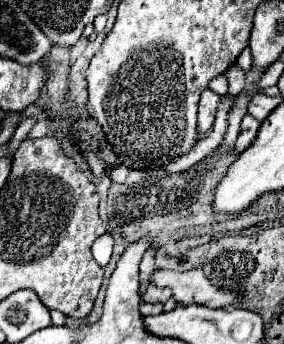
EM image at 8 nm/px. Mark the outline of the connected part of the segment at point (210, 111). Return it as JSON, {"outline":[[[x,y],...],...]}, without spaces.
{"outline":[[[212,90],[202,92],[202,98],[198,102],[198,132],[206,132],[212,128],[218,104],[220,104],[220,94]]]}

